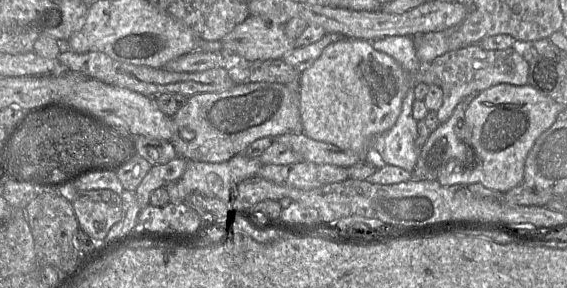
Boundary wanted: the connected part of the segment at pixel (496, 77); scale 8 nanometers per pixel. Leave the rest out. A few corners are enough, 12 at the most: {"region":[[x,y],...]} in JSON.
{"region":[[472,44],[437,57],[446,122],[473,92],[528,84],[529,64],[513,47]]}

